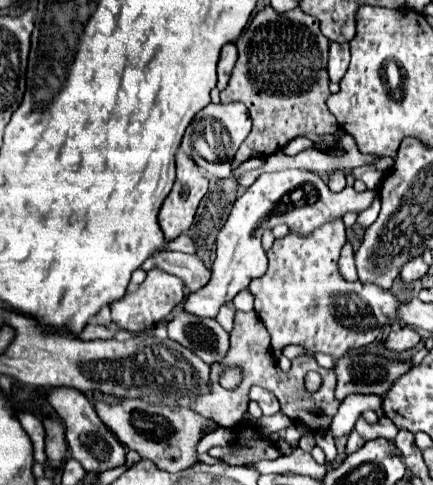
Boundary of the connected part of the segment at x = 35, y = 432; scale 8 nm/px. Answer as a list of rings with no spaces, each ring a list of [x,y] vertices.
[[[28,410],[18,414],[20,424],[24,426],[24,430],[28,432],[32,444],[34,444],[34,458],[36,462],[46,462],[46,450],[44,450],[44,438],[46,438],[46,430],[42,426],[42,422]]]

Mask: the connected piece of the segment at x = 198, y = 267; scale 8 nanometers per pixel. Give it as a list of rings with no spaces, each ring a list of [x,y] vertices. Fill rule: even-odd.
[[[160,252],[148,258],[142,268],[146,272],[152,268],[160,268],[172,276],[178,276],[190,292],[198,292],[210,280],[210,270],[202,264],[202,260],[194,254],[184,252]]]

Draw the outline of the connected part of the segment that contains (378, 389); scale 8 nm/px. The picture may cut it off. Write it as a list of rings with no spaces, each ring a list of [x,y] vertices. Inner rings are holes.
[[[348,354],[336,362],[336,398],[342,402],[350,392],[384,396],[392,382],[408,372],[410,362],[386,360],[374,354]]]

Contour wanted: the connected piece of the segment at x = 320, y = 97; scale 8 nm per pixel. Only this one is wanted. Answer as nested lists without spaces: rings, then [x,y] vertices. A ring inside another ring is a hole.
[[[266,6],[244,28],[236,46],[238,62],[220,98],[222,102],[246,104],[254,126],[238,148],[232,168],[250,158],[268,158],[296,136],[338,132],[336,116],[326,106],[326,98],[330,96],[326,72],[330,42],[320,34],[316,18],[304,14],[300,8],[276,14]]]

